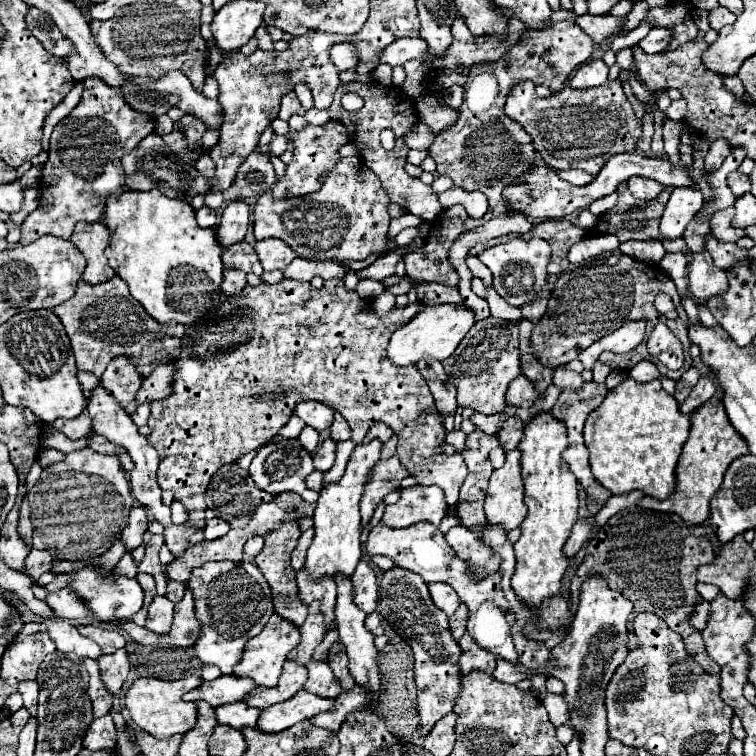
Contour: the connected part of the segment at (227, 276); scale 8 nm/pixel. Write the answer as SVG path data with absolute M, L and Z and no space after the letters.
M224 270L224 280L220 284L220 292L226 296L240 294L246 286L246 274L240 270Z

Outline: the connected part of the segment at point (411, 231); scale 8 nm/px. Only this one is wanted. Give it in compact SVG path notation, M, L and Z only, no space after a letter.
M406 228L395 236L394 241L398 246L406 246L416 238L417 234L418 230L416 228Z

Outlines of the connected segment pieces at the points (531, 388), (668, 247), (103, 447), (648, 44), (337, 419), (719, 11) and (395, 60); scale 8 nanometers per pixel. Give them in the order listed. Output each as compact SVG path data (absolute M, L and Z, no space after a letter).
M518 376L506 390L506 404L516 406L516 408L530 408L534 400L538 398L538 390L528 378Z
M682 237L675 240L663 241L662 244L666 252L669 253L686 252L687 266L690 266L690 258L692 258L693 253L688 249Z
M92 434L92 436L90 436L88 446L90 446L92 450L100 452L100 454L114 454L114 456L124 454L124 450L122 450L122 448L114 446L114 444L112 444L112 442L108 442L104 436L98 436L98 434Z
M652 28L648 36L640 40L640 48L646 54L658 54L658 52L664 52L664 46L668 46L668 42L672 42L672 34L668 34L668 30Z
M338 412L334 414L334 424L330 426L330 438L336 440L336 442L342 442L342 440L350 438L350 426L342 418L342 414L338 414Z
M714 8L714 10L710 10L710 26L714 28L714 30L720 30L722 26L726 26L726 24L732 24L732 22L736 22L736 16L728 10L728 8Z
M400 38L382 50L380 64L402 66L408 60L422 58L424 52L426 52L426 42L422 38Z

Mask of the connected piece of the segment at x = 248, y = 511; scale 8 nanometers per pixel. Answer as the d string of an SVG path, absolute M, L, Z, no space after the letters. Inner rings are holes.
M228 464L228 466L224 466L224 468L214 476L214 480L210 482L210 486L208 486L208 490L206 490L206 504L208 504L208 508L212 508L212 510L216 512L216 516L222 518L222 520L226 520L230 526L246 526L246 524L250 522L252 514L256 512L256 506L262 504L262 502L272 502L274 498L276 498L276 496L264 494L264 492L258 490L256 486L252 488L252 482L250 482L250 478L248 478L248 472L240 470L238 464ZM226 470L236 472L236 476L232 476L232 478L238 480L238 484L230 486L230 490L226 490L226 486L222 486L222 484L218 482L220 478L226 476L226 474L222 474L222 472L226 472Z

